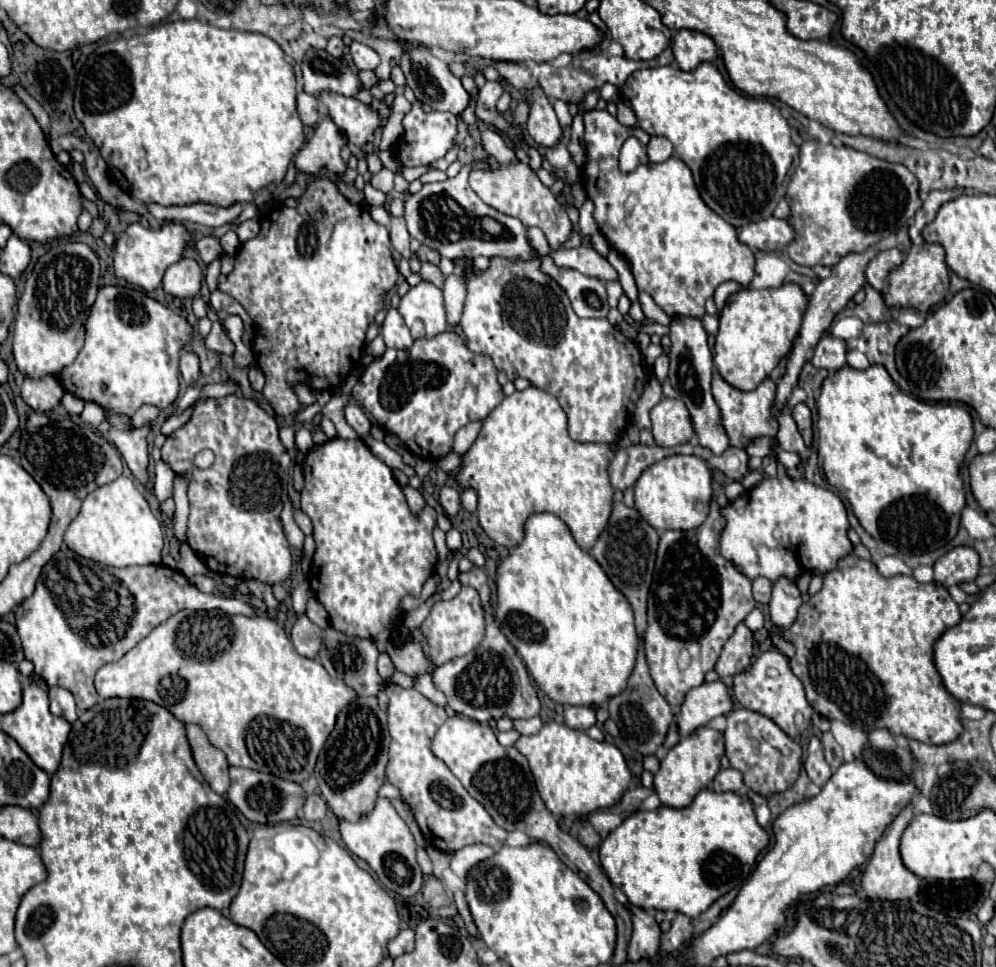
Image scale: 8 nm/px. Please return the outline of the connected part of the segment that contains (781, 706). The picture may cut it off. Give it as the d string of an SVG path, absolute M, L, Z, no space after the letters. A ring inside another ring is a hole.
M777 650L763 652L747 670L733 676L733 696L735 702L741 704L743 708L749 708L753 712L771 718L789 738L797 738L803 730L807 730L815 712L805 698L803 682L791 672L789 660ZM795 714L797 714L797 730L795 730Z

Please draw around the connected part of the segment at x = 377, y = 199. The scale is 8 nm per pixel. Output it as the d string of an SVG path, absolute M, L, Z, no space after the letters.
M365 184L363 194L365 194L365 200L367 200L367 204L369 204L369 206L383 206L383 204L385 204L385 200L387 200L387 196L385 196L383 192L375 190L371 184Z

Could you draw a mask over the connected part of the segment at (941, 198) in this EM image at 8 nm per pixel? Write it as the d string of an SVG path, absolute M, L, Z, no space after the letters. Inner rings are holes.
M959 188L959 190L935 190L935 192L931 192L931 194L927 196L927 200L923 202L921 210L917 210L913 224L909 227L908 234L910 239L913 242L918 240L921 237L921 232L925 224L933 222L933 218L935 218L935 214L937 214L937 210L941 208L941 204L953 200L953 198L959 196L961 192L965 192L965 190Z

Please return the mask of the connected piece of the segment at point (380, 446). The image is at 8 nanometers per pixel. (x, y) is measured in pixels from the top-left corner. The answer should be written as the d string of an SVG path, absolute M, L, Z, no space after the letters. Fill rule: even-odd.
M367 436L367 438L364 439L364 442L371 452L373 452L377 458L383 460L383 462L385 462L392 470L399 469L409 478L416 474L414 468L404 464L401 455L387 446L384 441L378 441L372 436Z

